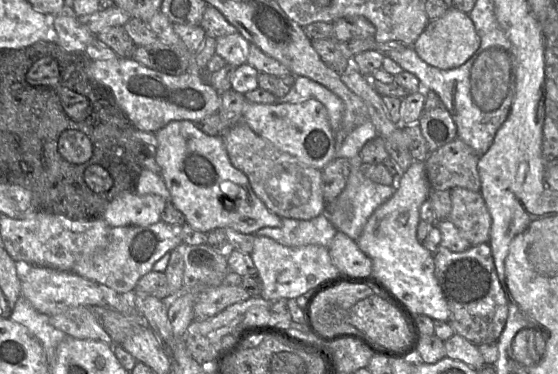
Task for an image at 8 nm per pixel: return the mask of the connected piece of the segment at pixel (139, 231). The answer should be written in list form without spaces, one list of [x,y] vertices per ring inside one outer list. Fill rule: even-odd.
[[[159,221],[147,226],[118,226],[111,227],[110,241],[108,245],[100,251],[97,251],[90,257],[84,257],[75,263],[72,272],[75,274],[103,284],[118,293],[133,293],[139,279],[152,271],[153,265],[160,260],[166,253],[170,252],[183,243],[182,226],[168,224]]]

